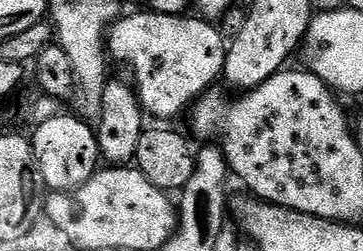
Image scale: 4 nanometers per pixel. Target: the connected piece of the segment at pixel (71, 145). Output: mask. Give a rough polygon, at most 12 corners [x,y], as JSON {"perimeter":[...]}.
{"perimeter":[[60,113],[30,136],[48,192],[100,170],[95,127]]}

